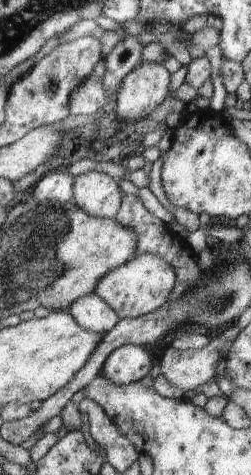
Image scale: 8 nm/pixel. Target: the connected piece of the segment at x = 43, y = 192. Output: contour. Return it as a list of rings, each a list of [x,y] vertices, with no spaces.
[[[65,172],[47,173],[32,186],[32,197],[41,203],[45,201],[58,201],[59,204],[68,203],[73,199],[74,178]]]

